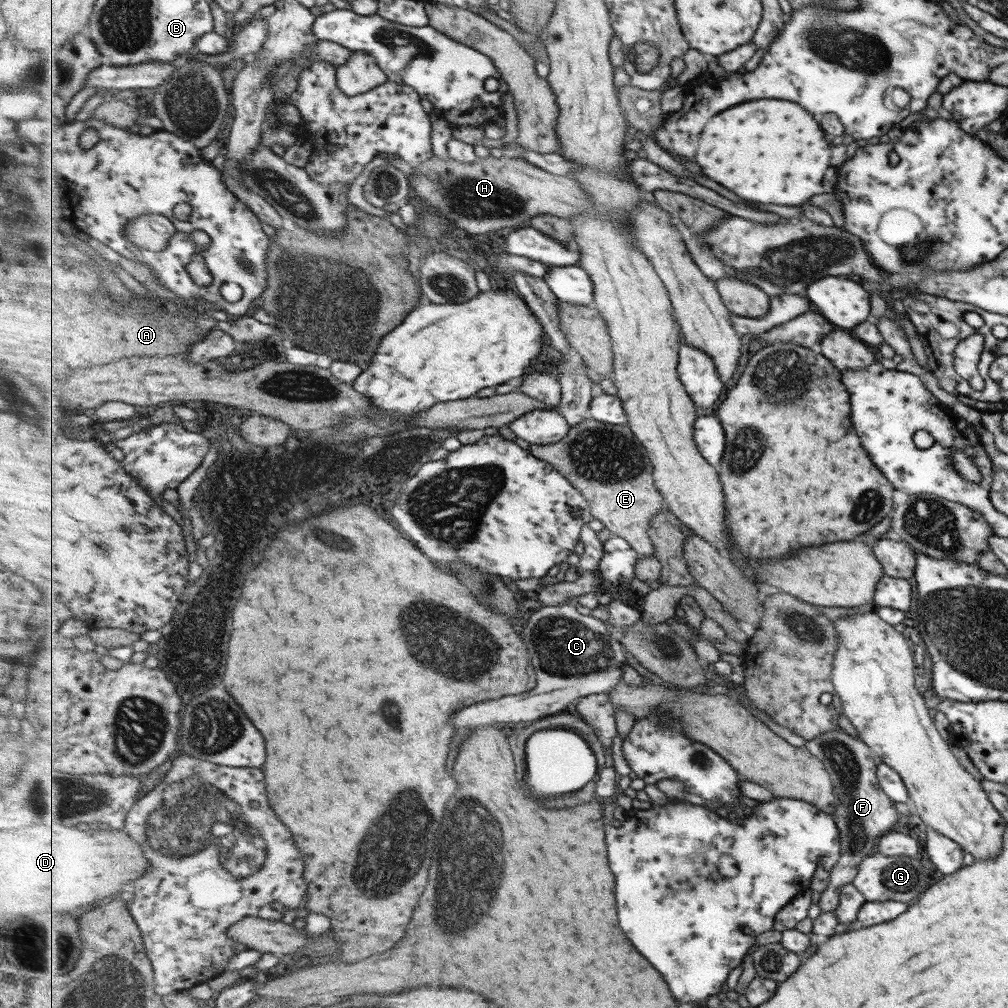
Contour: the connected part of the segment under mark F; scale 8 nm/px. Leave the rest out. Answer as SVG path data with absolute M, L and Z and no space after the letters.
M838 728L807 741L806 746L829 770L837 793L837 809L832 815L841 831L842 856L834 868L830 869L830 883L821 892L818 903L822 911L835 912L840 905L842 886L854 881L861 862L873 855L870 854L870 847L876 846L882 832L886 834L900 822L900 813L880 788L876 776L877 765L868 758L868 745L860 738L854 738Z

